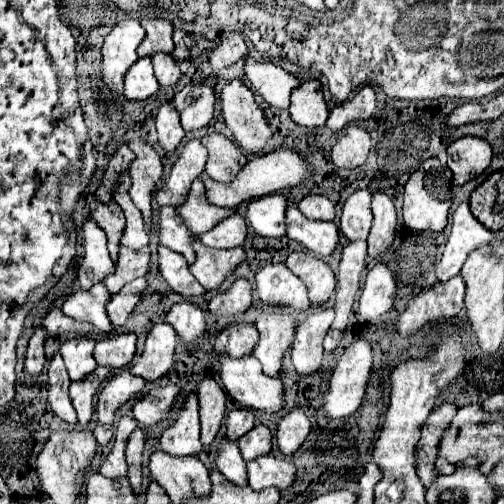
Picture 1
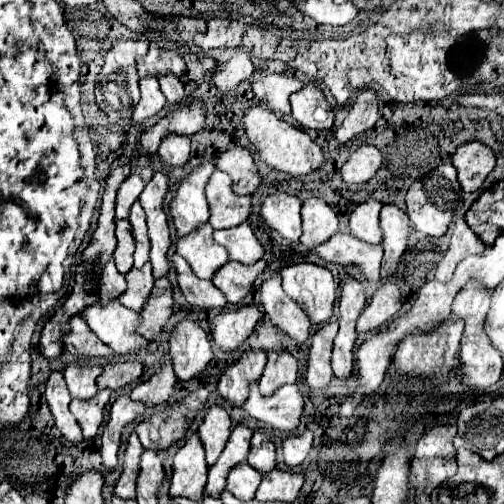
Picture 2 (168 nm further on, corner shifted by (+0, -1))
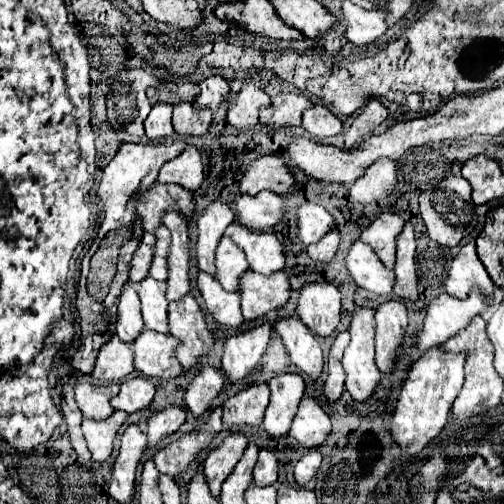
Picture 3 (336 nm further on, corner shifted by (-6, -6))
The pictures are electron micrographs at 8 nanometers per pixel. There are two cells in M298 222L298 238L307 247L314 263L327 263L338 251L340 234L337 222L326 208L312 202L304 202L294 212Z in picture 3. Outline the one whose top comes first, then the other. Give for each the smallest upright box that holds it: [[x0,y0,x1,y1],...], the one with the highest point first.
[[294,202,337,247],[307,228,340,263]]

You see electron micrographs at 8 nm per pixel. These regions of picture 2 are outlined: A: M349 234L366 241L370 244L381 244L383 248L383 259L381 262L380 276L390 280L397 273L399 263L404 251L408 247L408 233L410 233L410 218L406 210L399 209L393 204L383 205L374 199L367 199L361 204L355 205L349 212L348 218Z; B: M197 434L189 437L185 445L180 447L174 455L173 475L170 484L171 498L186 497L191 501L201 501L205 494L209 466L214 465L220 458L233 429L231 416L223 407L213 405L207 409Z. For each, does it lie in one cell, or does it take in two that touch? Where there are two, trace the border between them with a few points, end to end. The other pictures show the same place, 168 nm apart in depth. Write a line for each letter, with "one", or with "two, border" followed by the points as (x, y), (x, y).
A: two, border (383, 205), (378, 215), (378, 226), (382, 234), (381, 243)
B: two, border (197, 433), (203, 447), (204, 459), (208, 466)

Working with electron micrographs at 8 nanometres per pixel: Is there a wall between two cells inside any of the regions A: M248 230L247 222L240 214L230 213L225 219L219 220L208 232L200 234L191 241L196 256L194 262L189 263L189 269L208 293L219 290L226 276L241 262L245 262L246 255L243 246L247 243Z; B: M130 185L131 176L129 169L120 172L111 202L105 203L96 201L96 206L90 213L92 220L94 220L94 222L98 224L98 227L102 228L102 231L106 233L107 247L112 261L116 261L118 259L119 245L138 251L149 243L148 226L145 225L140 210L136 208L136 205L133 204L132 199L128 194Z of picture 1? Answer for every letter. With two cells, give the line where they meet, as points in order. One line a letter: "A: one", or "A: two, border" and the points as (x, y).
A: two, border (196, 238), (209, 247), (242, 247)
B: two, border (113, 199), (125, 220), (119, 237), (120, 244)

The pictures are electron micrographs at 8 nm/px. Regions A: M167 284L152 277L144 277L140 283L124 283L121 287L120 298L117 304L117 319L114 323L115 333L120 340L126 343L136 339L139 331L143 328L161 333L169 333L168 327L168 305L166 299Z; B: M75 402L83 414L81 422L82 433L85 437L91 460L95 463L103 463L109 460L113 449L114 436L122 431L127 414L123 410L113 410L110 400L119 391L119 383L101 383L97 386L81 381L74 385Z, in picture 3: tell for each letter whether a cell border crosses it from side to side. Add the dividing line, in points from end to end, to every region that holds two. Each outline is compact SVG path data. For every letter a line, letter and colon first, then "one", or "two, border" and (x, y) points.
A: two, border (136, 284), (136, 292), (140, 303), (140, 316), (145, 327)
B: two, border (113, 410), (106, 417), (100, 419), (83, 417)

